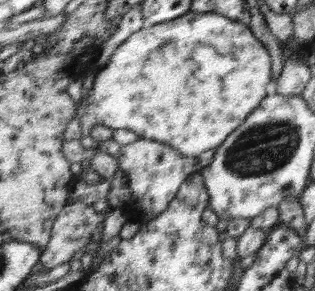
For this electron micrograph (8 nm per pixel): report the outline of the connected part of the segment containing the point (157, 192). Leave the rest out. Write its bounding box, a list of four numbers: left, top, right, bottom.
[97,138,191,225]

